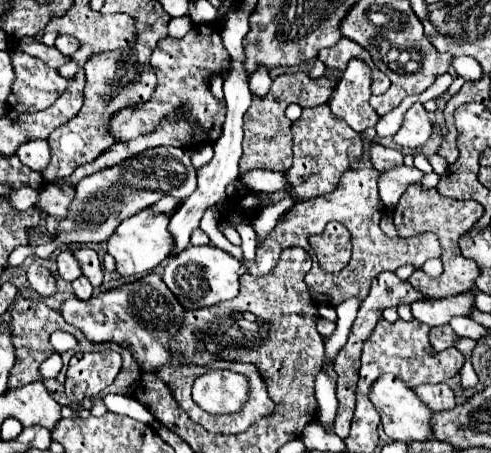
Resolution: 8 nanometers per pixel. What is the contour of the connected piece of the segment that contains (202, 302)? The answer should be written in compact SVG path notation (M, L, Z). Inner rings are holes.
M190 246L166 264L162 280L186 310L198 310L238 296L240 266L242 264L236 258L216 246Z

